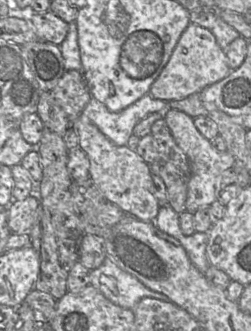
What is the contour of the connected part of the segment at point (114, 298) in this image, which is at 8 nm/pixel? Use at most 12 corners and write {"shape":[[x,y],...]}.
{"shape":[[109,256],[90,284],[114,304],[170,299],[146,287]]}

